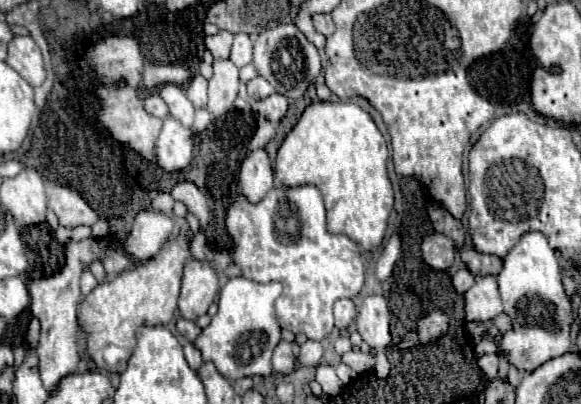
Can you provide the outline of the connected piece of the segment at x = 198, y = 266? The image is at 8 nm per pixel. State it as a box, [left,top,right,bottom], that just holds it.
[179,260,219,320]

